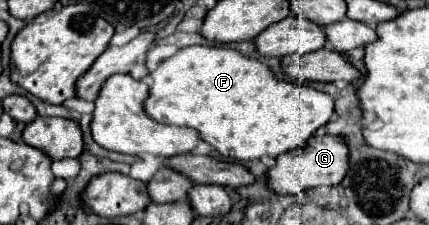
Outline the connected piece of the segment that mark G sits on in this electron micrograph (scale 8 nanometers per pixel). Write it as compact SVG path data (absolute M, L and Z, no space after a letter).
M312 135L308 139L306 147L302 145L298 149L286 151L276 159L276 165L272 169L268 169L268 173L266 173L266 185L272 193L278 193L278 195L290 193L290 195L302 197L302 193L306 189L312 189L318 185L338 185L342 181L342 177L346 175L346 169L348 169L348 149L346 149L346 143L342 141L342 137Z

